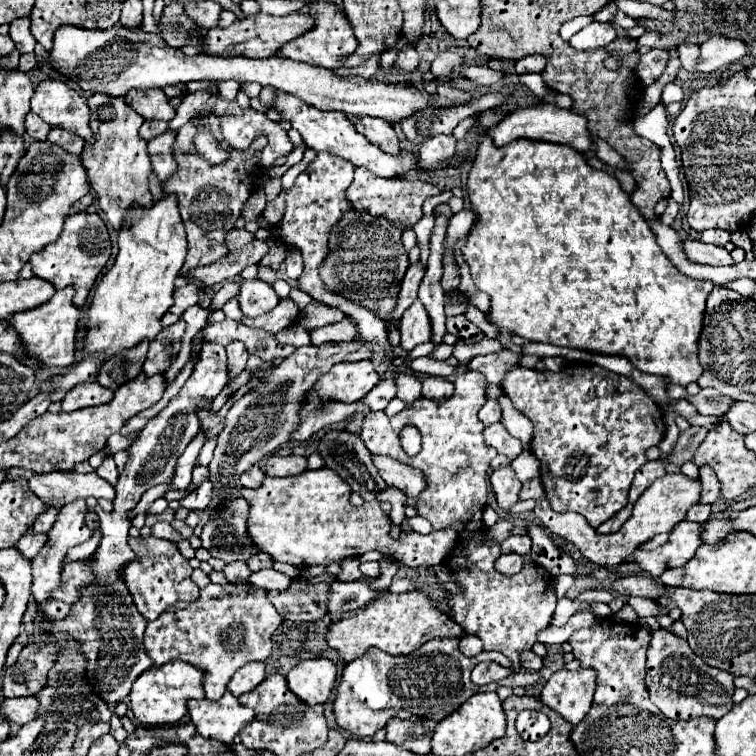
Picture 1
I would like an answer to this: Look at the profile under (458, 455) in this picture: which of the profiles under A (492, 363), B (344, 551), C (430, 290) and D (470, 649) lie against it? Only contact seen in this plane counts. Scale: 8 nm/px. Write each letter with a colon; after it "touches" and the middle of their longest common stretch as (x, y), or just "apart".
A: touches (478, 372)
B: touches (455, 538)
C: apart
D: touches (478, 638)

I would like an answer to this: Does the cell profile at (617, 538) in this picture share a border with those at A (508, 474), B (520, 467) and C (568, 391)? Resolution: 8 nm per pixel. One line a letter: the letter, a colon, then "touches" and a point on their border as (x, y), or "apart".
A: touches (519, 491)
B: touches (530, 479)
C: touches (564, 512)

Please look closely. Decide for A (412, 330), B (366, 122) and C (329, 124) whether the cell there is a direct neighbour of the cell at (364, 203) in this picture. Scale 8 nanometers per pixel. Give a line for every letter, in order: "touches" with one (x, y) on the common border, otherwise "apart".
A: apart
B: apart
C: touches (377, 174)

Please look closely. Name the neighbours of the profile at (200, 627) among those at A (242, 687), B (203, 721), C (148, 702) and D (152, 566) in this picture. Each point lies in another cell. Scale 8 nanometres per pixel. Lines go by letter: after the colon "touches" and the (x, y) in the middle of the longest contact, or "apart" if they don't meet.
A: touches (241, 668)
B: touches (216, 700)
C: touches (190, 664)
D: touches (176, 607)

